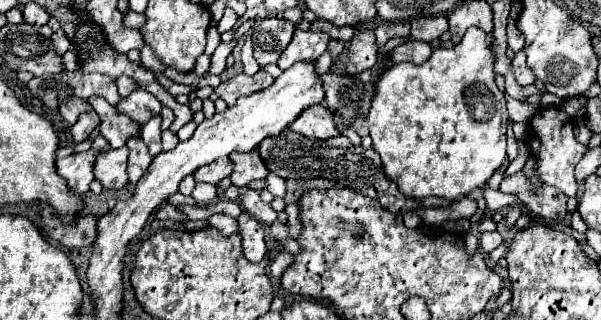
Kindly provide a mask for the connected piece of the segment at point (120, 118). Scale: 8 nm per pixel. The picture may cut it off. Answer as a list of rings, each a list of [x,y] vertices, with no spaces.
[[[90,98],[94,110],[100,116],[100,134],[108,140],[112,148],[120,148],[126,144],[128,138],[140,134],[140,126],[134,124],[126,114],[118,112],[116,106],[108,104],[104,98]]]

